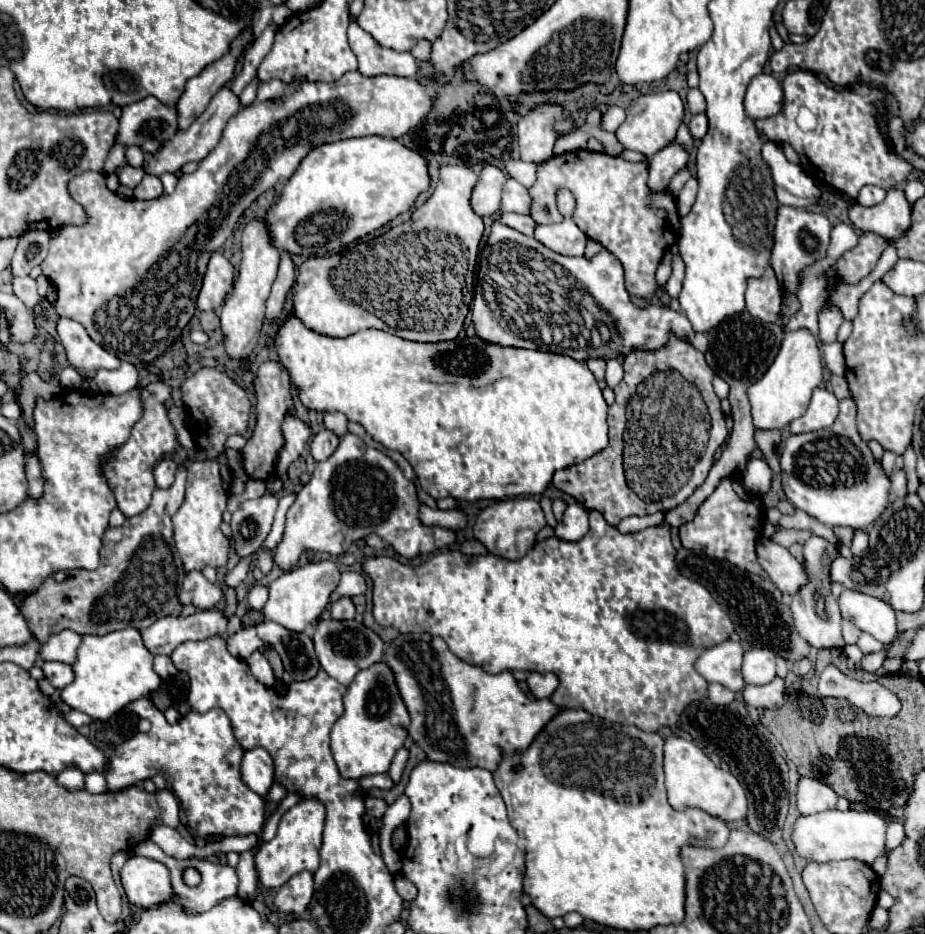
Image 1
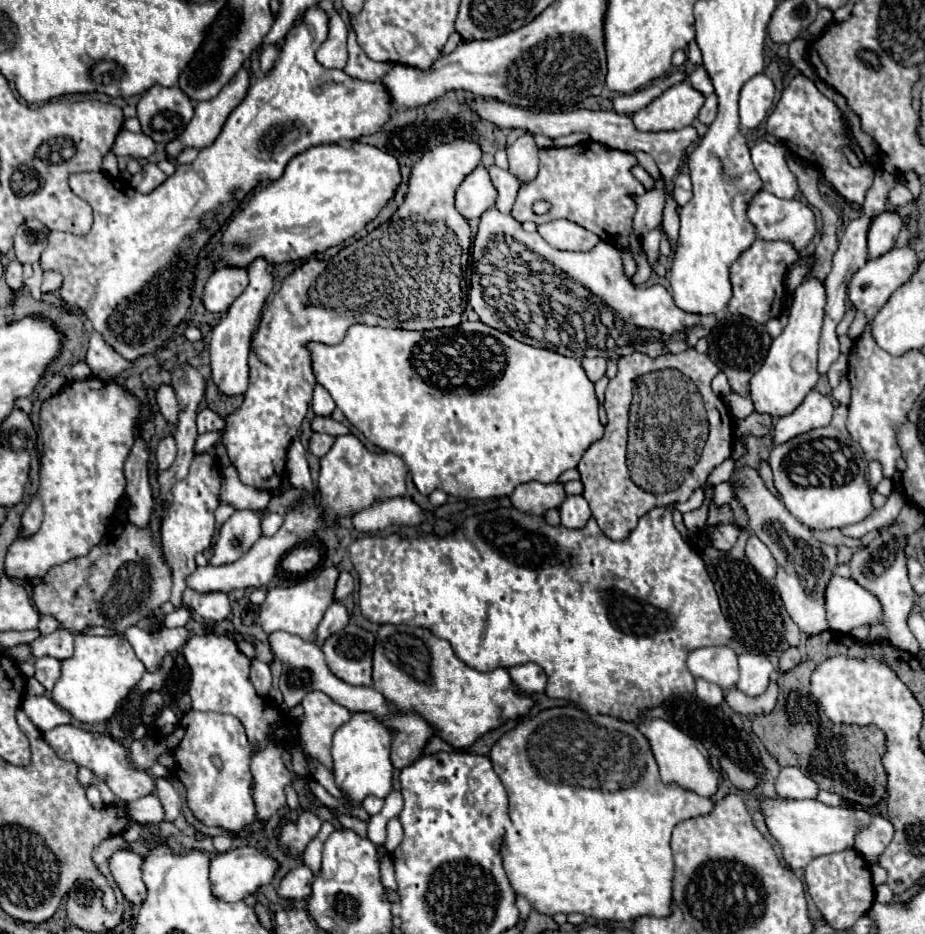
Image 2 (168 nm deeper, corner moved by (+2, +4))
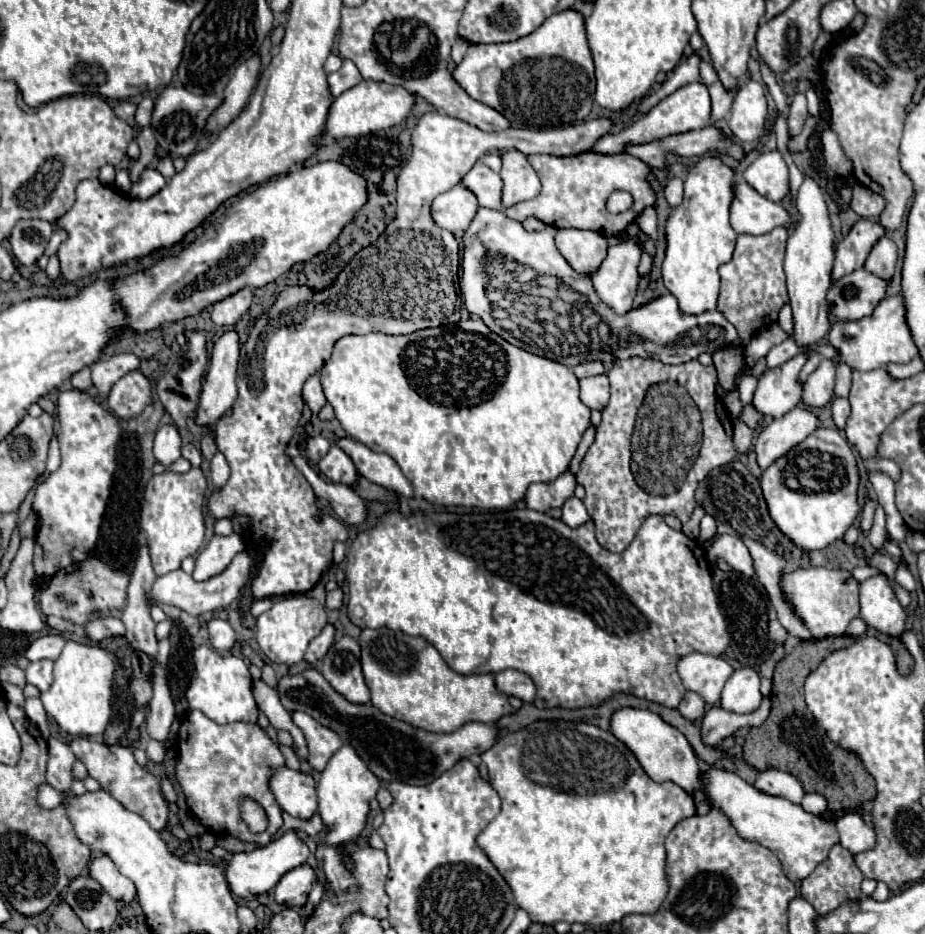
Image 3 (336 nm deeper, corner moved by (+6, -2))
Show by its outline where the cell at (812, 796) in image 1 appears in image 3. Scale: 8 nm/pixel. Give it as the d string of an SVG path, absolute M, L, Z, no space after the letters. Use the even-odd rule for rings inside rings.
M775 768L759 772L759 776L755 780L755 788L761 790L763 794L787 798L795 804L799 804L801 798L805 796L797 778L793 778L789 772L781 772L781 770L775 770Z

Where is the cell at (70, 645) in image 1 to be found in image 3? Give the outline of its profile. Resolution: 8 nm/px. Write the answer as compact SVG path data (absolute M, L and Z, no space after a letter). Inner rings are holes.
M43 636L43 638L37 638L23 656L29 660L43 660L43 658L55 660L61 654L63 646L65 646L63 636Z

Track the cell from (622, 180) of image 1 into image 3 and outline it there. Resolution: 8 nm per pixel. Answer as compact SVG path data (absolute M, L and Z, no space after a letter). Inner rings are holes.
M581 152L577 156L559 158L551 154L531 154L527 156L529 164L535 168L543 188L541 194L533 200L519 202L505 210L505 214L513 220L523 222L525 218L533 216L549 226L555 228L581 228L581 230L595 230L605 236L621 234L645 206L655 204L655 190L649 184L651 168L631 154L595 154L595 152ZM617 192L629 192L633 196L633 206L621 214L609 214L605 204L607 198Z

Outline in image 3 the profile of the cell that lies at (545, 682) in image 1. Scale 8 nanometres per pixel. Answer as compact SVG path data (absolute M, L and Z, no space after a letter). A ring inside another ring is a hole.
M503 670L495 674L495 686L507 696L517 696L523 702L533 702L535 700L535 686L533 680L517 670Z

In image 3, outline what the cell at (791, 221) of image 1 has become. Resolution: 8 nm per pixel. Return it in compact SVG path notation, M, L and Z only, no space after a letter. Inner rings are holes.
M743 178L735 182L731 202L731 226L737 234L767 234L777 226L791 226L789 212L759 192L755 192Z

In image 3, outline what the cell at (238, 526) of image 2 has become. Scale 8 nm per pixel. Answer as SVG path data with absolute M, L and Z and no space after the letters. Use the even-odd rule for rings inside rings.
M231 534L227 538L213 536L213 540L205 546L205 550L201 550L199 556L195 558L193 578L197 582L205 582L221 574L231 564L233 556L243 550L245 550L245 544L239 534Z

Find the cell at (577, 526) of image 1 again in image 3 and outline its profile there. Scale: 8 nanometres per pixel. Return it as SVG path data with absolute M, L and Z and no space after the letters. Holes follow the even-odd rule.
M575 496L567 498L567 500L563 502L561 510L563 510L561 520L563 520L567 526L571 526L571 528L577 528L577 526L581 526L581 524L585 524L585 522L589 520L589 514L587 514L583 502L581 502L579 498L575 498Z

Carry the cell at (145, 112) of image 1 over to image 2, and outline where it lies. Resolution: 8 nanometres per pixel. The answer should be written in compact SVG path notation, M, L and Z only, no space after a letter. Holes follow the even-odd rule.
M155 84L137 102L141 130L155 142L169 142L179 136L193 118L193 104L181 88Z

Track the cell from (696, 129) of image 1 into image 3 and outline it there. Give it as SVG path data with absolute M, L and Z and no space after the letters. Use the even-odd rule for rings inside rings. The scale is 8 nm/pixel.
M717 80L713 82L713 86L709 86L709 94L713 104L713 122L727 118L733 102L733 92L725 90L725 86L721 86L721 80Z

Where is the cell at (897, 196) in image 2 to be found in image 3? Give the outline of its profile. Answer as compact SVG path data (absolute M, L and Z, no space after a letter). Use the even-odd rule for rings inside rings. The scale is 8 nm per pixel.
M855 184L851 188L849 206L859 218L877 218L885 208L885 198L871 192L869 188L865 188L861 184Z

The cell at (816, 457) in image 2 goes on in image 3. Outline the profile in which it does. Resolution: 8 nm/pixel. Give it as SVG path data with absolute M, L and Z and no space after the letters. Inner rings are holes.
M817 428L809 438L775 460L761 476L761 488L775 526L801 550L823 550L843 538L859 514L859 472L855 456L835 428Z

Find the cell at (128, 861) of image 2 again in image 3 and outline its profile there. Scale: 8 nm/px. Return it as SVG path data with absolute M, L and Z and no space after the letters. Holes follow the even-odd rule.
M97 856L91 860L89 876L97 880L107 894L111 894L115 900L123 900L125 904L131 904L137 894L135 884L123 876L107 856Z

